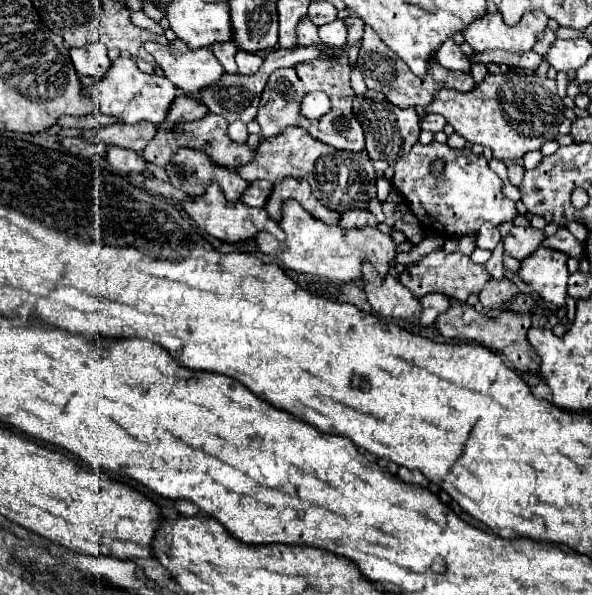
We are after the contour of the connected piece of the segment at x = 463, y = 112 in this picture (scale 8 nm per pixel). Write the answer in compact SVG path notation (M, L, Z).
M487 75L483 83L479 83L469 93L459 93L453 89L439 89L433 101L427 105L427 113L439 113L447 119L447 123L455 129L457 135L465 137L471 145L483 145L493 151L497 159L521 159L527 151L539 149L545 141L557 137L557 129L565 119L565 105L557 95L557 83L553 79L539 79L535 75L529 77L513 77L513 75Z

